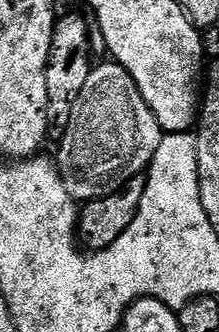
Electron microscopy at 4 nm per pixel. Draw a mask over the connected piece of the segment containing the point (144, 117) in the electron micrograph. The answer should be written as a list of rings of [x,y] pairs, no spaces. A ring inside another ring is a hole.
[[[115,62],[107,63],[97,63],[91,69],[82,92],[73,100],[69,124],[59,137],[60,153],[54,156],[60,180],[76,202],[97,200],[114,194],[123,184],[128,184],[132,177],[141,175],[151,165],[162,139],[160,124],[152,111],[144,105],[144,100],[126,69]]]

